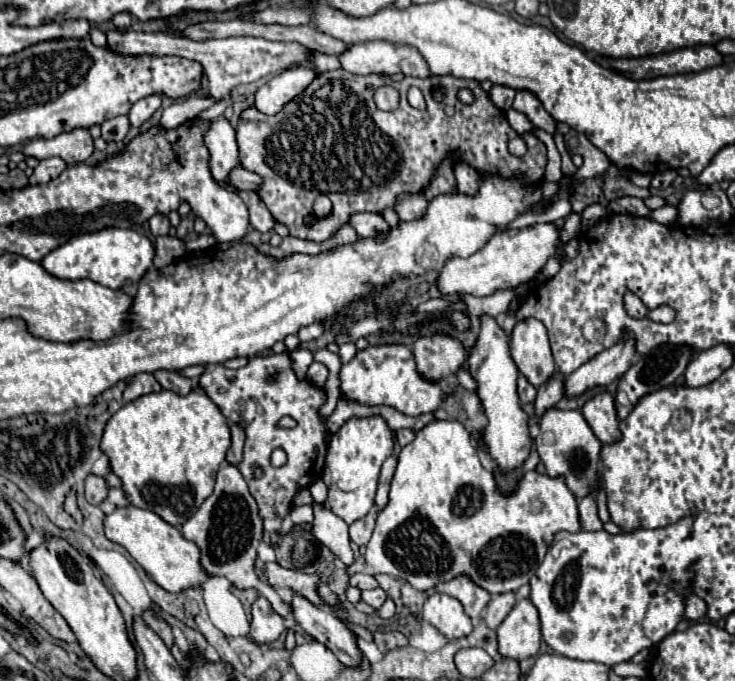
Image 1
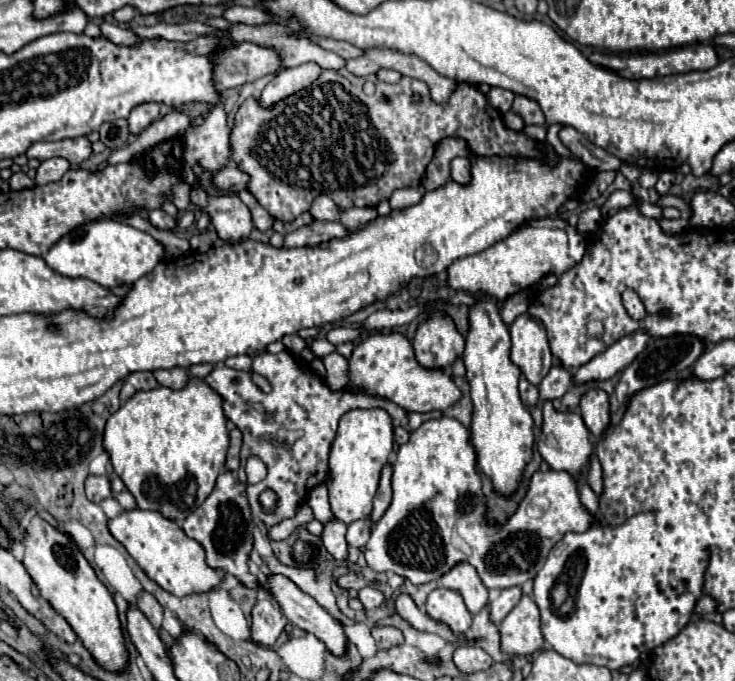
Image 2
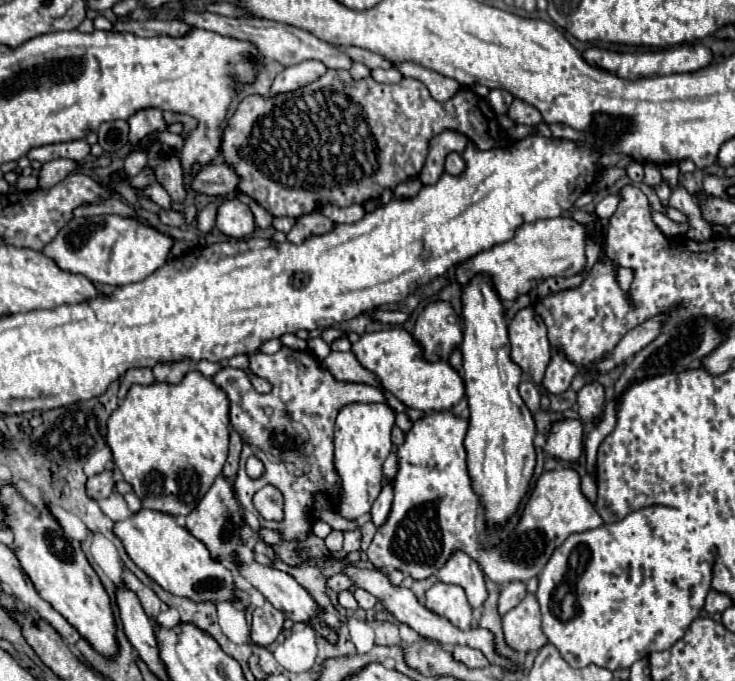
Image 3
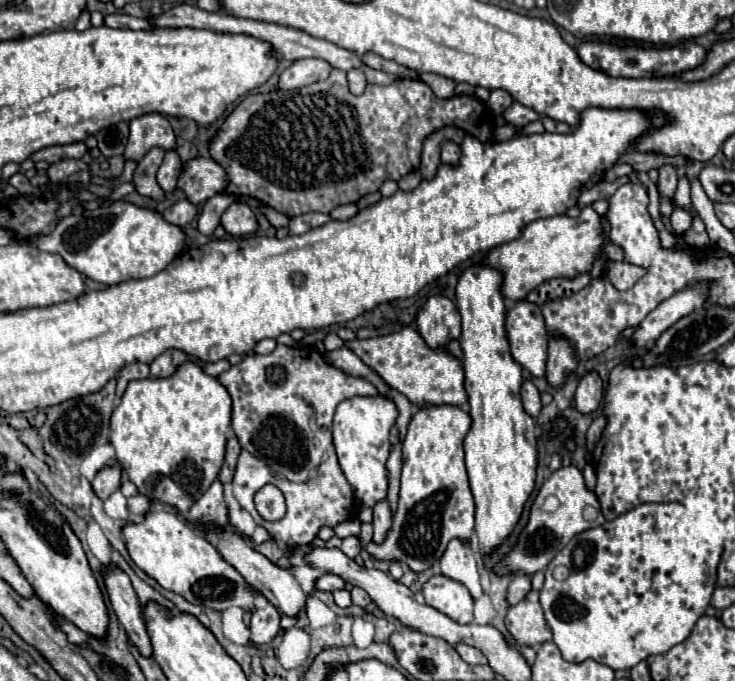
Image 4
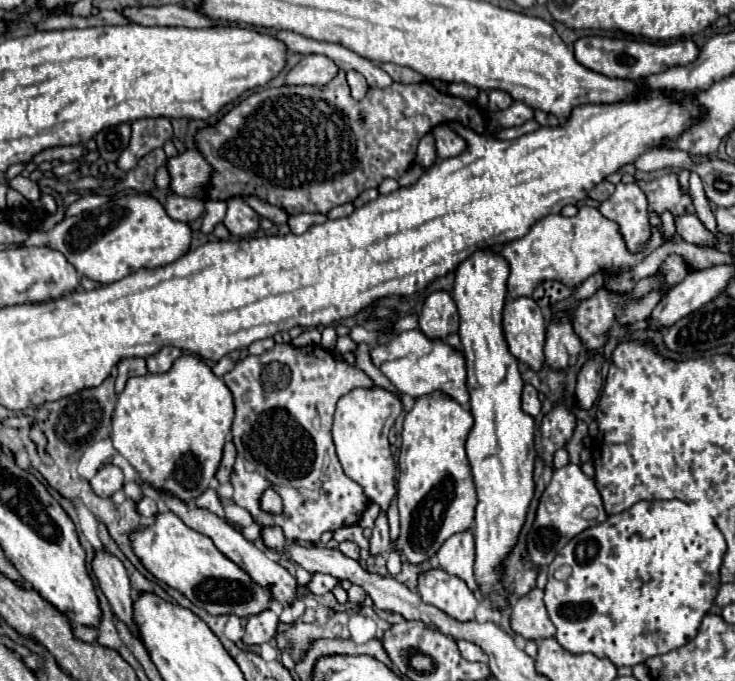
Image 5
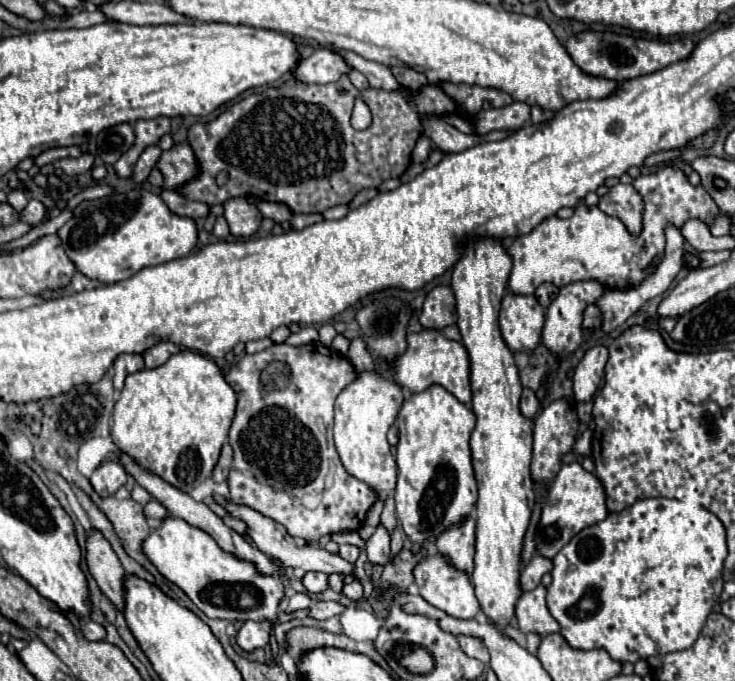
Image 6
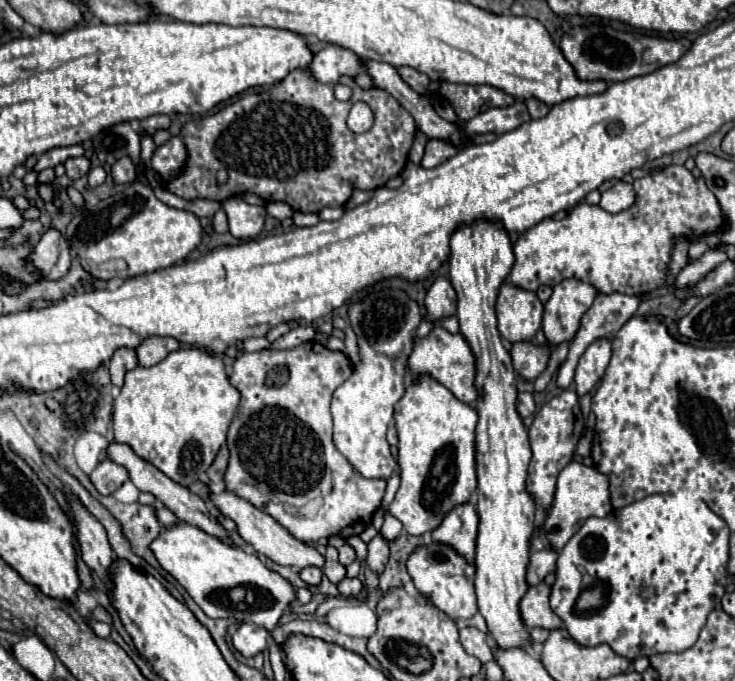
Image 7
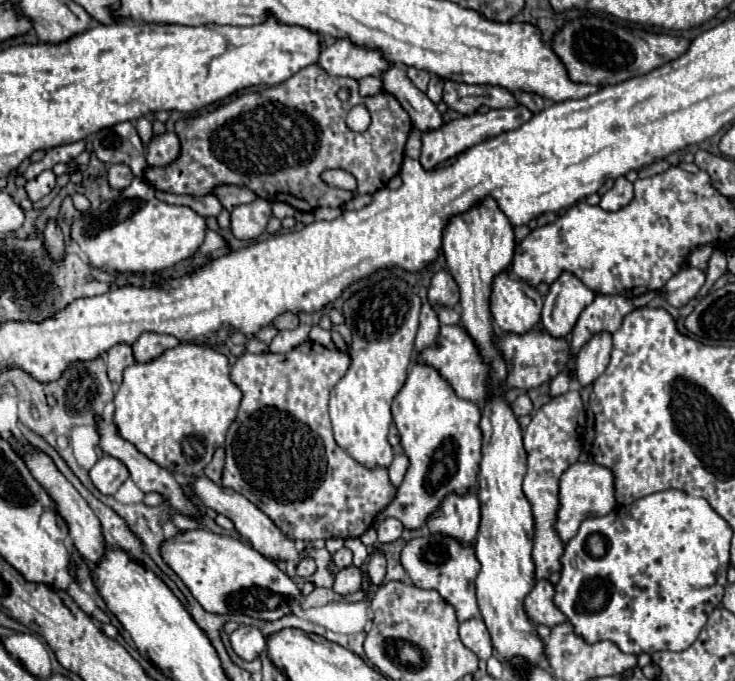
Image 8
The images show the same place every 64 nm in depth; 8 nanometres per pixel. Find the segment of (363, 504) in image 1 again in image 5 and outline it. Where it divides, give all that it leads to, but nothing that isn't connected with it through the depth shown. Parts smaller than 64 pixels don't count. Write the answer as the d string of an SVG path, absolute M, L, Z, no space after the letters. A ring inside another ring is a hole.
M372 386L372 388L354 388L344 394L336 404L334 414L334 444L340 458L340 464L354 482L364 488L364 494L370 502L376 502L386 512L396 494L396 462L388 444L388 430L394 426L396 418L404 412L402 402L396 394Z

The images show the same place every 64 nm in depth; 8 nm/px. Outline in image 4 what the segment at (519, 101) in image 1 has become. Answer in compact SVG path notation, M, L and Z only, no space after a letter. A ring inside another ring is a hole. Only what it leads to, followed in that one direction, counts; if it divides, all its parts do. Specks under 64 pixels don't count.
M514 102L514 104L504 112L504 120L506 120L506 124L516 126L516 128L520 128L520 126L532 122L532 120L538 120L538 118L540 118L540 116L538 116L532 108L526 108L526 106L518 104L518 102Z

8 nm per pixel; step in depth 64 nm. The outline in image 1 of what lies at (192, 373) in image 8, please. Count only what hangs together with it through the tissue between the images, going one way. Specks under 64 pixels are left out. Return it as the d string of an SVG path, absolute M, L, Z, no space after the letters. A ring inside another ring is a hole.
M194 388L192 392L188 392L186 396L180 396L176 392L170 392L170 390L160 390L160 392L152 392L152 394L144 394L128 404L124 404L106 424L106 430L104 430L104 436L102 436L102 452L110 458L110 468L112 472L122 480L122 490L128 494L128 500L130 504L138 506L138 508L148 508L152 512L156 512L162 520L166 520L168 524L172 526L182 526L194 512L196 508L212 494L212 488L214 488L214 478L216 478L216 472L220 468L220 464L224 462L226 458L226 450L230 448L230 428L226 418L222 416L220 408L208 398L208 394L202 390L202 388Z

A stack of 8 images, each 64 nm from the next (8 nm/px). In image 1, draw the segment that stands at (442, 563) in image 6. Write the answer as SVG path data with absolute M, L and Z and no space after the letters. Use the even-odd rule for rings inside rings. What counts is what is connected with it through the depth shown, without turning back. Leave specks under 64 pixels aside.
M432 594L424 602L422 620L432 624L446 638L462 638L472 632L472 620L464 612L462 604L448 594Z

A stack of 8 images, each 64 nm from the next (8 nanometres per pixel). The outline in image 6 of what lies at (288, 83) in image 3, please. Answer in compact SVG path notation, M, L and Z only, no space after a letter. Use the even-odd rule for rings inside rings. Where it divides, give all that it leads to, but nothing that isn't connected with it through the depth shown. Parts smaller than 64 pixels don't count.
M330 46L316 50L312 56L304 58L294 74L298 80L306 84L330 84L336 82L342 74L348 74L352 68L344 62L344 58Z

